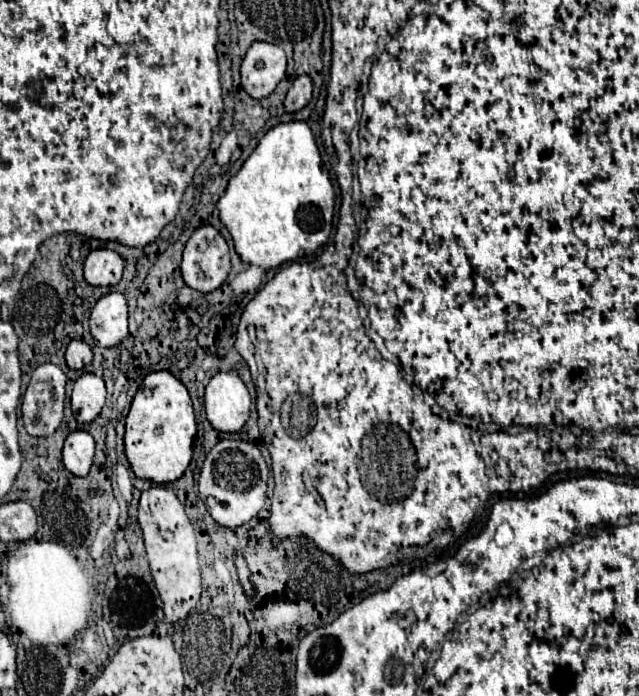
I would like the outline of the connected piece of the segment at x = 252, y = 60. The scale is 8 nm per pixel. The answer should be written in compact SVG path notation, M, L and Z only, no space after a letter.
M254 42L242 60L242 88L252 98L266 98L286 76L286 54L276 44Z

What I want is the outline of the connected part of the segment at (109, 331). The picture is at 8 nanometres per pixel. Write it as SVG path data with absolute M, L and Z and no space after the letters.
M108 292L96 302L90 314L90 332L106 348L128 336L128 302L122 292Z

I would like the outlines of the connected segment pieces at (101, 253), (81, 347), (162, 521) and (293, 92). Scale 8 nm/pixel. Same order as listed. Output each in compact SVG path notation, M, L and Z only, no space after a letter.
M98 248L86 256L84 278L92 286L116 286L122 278L124 260L118 252Z
M70 342L66 350L66 364L72 370L82 370L92 362L92 348L86 342Z
M150 486L142 492L138 502L138 524L142 528L146 554L154 584L160 592L160 600L162 604L170 606L172 620L180 622L200 602L202 592L194 526L188 520L184 506L176 498L176 494L164 486Z
M302 74L292 82L292 86L286 94L286 100L284 100L284 108L286 108L286 112L302 110L310 102L310 98L312 98L312 80L310 80L310 76Z

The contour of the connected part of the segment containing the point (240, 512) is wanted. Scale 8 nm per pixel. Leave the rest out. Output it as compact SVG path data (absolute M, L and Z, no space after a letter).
M220 440L206 456L198 490L200 498L204 500L210 516L228 528L242 526L250 522L266 502L266 488L268 488L268 464L252 442L244 440Z

